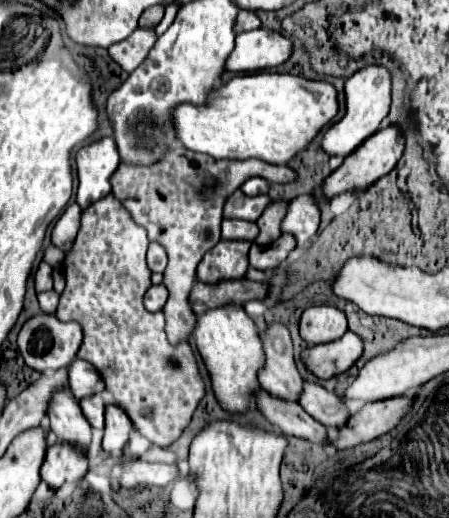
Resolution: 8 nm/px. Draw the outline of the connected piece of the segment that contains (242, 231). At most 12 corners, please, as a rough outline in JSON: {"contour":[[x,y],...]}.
{"contour":[[223,220],[223,240],[247,240],[259,234],[255,222]]}

